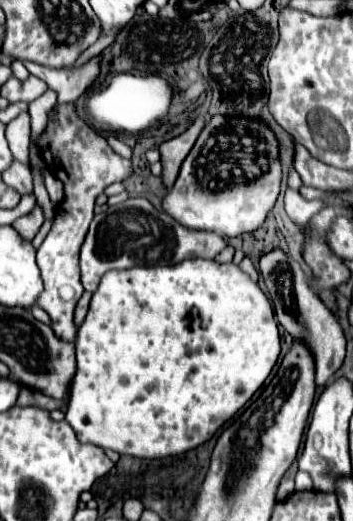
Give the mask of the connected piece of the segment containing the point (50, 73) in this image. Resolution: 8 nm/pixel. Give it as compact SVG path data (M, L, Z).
M100 55L92 57L82 67L66 67L66 69L58 69L58 71L48 69L44 65L30 63L30 61L26 61L24 65L28 67L28 71L32 75L46 81L48 87L58 93L57 103L76 101L78 97L82 97L88 91L88 87L100 75Z

